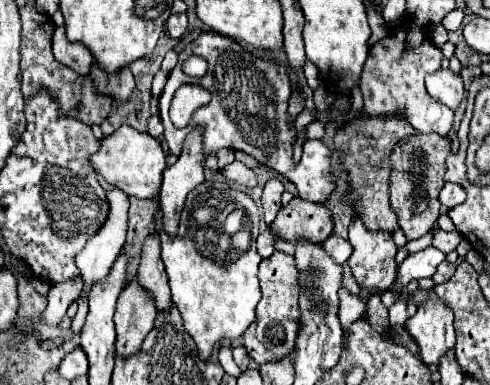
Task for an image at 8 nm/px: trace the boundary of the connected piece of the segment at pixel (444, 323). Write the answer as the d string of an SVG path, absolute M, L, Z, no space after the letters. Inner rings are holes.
M431 298L425 300L423 304L419 304L417 308L417 314L411 316L407 322L405 322L405 330L411 334L411 338L417 342L419 346L419 356L425 364L439 364L441 358L451 350L455 348L455 330L453 330L453 312L443 306L437 298Z

